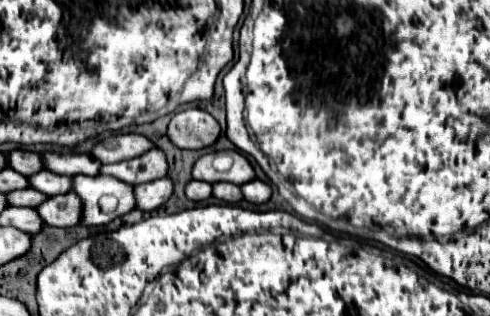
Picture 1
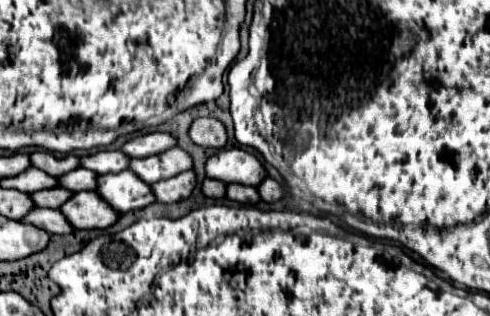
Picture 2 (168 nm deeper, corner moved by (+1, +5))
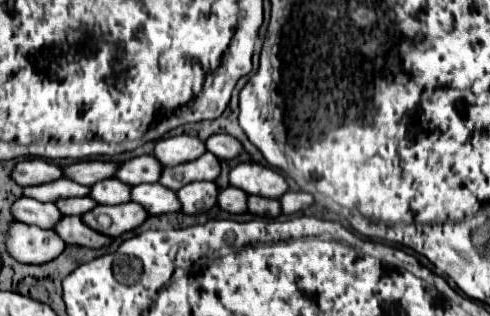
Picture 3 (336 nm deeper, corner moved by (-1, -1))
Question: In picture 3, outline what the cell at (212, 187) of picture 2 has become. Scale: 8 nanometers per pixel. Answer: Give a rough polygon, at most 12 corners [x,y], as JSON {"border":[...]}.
{"border":[[233,186],[217,196],[219,208],[231,214],[247,210],[247,194]]}

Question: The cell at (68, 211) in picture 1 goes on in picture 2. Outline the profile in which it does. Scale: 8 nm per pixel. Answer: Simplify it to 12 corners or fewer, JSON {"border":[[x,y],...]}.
{"border":[[77,192],[61,212],[75,228],[109,228],[121,216],[95,192]]}

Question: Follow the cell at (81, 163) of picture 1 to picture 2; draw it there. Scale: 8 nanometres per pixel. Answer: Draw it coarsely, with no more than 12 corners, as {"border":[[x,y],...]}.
{"border":[[109,150],[81,158],[81,166],[97,174],[123,172],[129,156]]}

